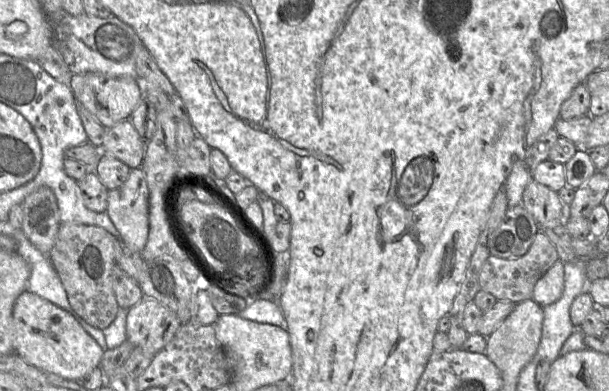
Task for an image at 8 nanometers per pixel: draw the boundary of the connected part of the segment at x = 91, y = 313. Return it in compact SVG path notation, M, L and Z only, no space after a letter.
M61 223L49 253L71 307L88 324L100 330L114 321L119 310L113 289L113 270L120 242L118 237L98 226Z

